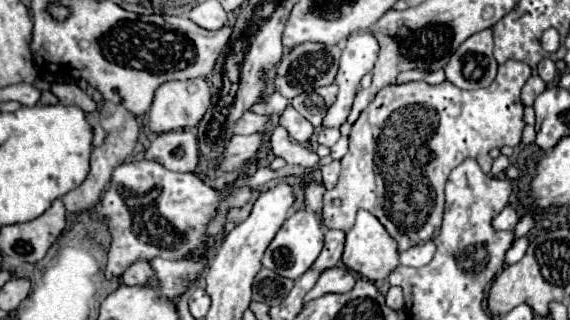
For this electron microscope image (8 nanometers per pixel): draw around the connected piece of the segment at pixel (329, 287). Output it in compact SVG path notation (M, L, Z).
M334 266L334 268L328 268L320 274L316 286L306 294L304 302L308 300L314 300L314 298L320 298L324 294L330 294L330 292L336 292L336 294L344 294L344 292L350 292L352 286L356 282L356 276L352 270L342 270L342 266Z

